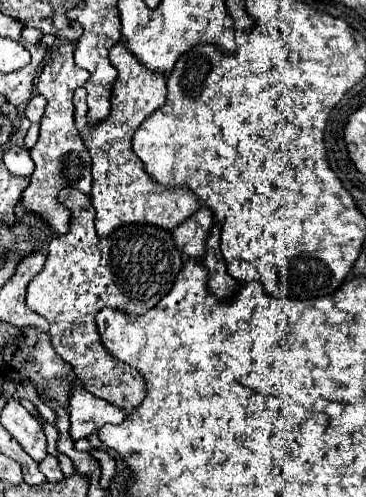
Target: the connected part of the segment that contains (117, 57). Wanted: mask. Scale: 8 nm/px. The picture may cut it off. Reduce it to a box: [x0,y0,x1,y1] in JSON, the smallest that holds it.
[73,42,199,238]

